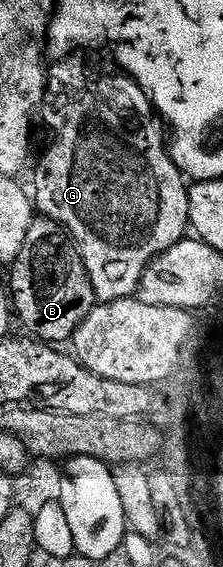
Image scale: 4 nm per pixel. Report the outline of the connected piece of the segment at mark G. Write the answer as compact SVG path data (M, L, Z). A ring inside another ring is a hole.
M84 56L61 58L50 66L50 86L56 89L52 98L52 106L56 109L52 134L56 139L41 156L40 167L36 170L34 206L43 217L60 223L72 235L97 299L113 302L133 297L140 289L148 264L174 244L184 241L190 230L189 183L176 167L169 147L168 150L164 147L161 123L140 115L151 115L154 110L144 89L127 74L95 66L80 57Z

